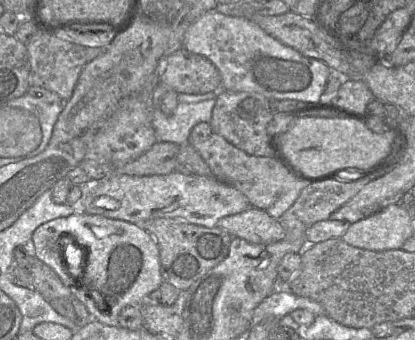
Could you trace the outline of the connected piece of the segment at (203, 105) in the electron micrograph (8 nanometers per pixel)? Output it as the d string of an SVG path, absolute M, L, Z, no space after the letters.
M208 99L196 103L179 102L175 113L166 116L155 109L155 120L162 142L177 145L189 143L192 128L199 123L210 123L215 100Z

